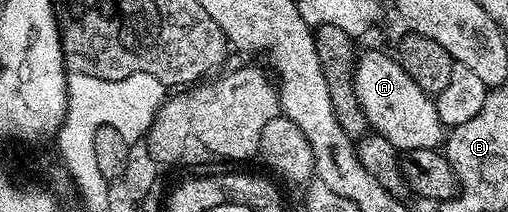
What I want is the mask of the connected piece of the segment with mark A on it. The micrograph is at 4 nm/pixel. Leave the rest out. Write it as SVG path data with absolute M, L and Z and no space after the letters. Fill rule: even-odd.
M367 52L364 56L362 53L358 57L354 73L354 97L370 127L378 135L389 138L389 142L393 142L395 148L408 152L422 148L439 148L444 143L445 129L435 109L434 99L428 93L423 92L421 86L413 82L413 78L409 78L409 74L399 65L394 55L386 56L383 52Z

